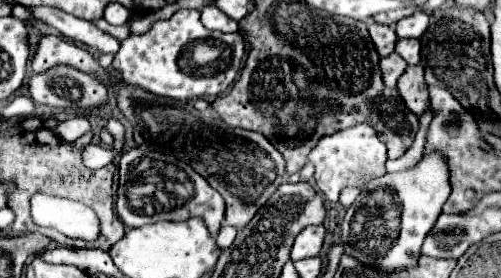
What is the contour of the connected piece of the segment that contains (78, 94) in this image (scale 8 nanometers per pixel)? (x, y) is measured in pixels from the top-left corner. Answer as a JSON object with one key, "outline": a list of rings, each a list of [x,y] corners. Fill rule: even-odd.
{"outline":[[[56,65],[46,73],[32,75],[28,89],[36,103],[52,107],[70,107],[72,103],[90,107],[106,101],[106,87],[96,77],[70,69],[70,65]]]}

